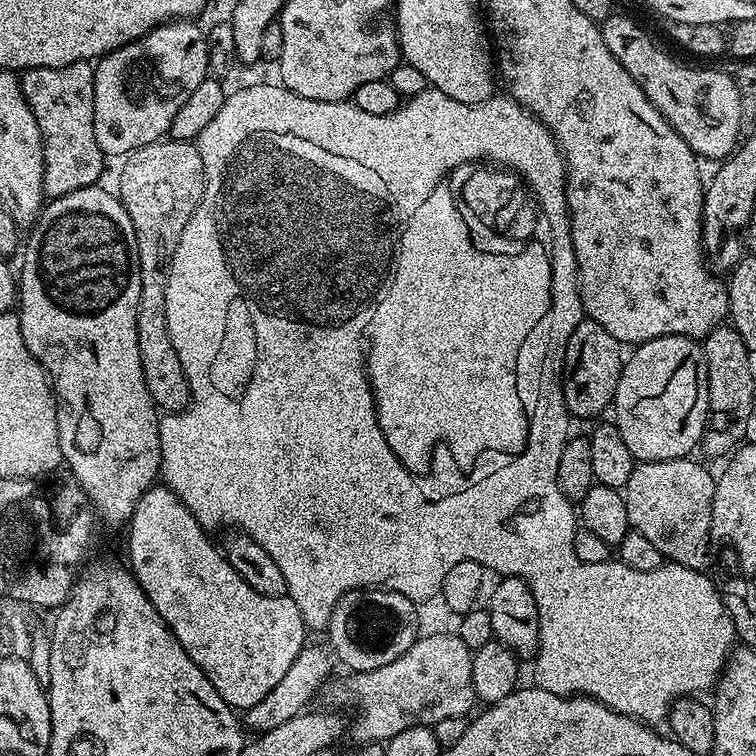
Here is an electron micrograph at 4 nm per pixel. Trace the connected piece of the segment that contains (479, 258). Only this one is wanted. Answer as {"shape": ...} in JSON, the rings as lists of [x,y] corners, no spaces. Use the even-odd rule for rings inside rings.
{"shape":[[[273,82],[273,84],[252,84],[252,85],[250,85],[250,86],[249,86],[249,88],[240,88],[240,89],[238,89],[238,90],[237,90],[237,92],[232,92],[232,91],[229,91],[229,92],[228,92],[228,93],[227,93],[227,95],[225,95],[225,98],[224,98],[224,101],[223,101],[223,102],[222,102],[222,110],[218,110],[218,114],[217,114],[217,116],[215,116],[215,117],[214,117],[214,118],[213,118],[213,120],[211,120],[211,121],[210,121],[210,122],[209,122],[209,124],[208,124],[208,125],[206,125],[206,130],[202,130],[202,134],[201,134],[201,135],[200,135],[200,136],[199,136],[199,138],[198,138],[198,139],[196,139],[196,140],[195,140],[195,141],[194,141],[194,143],[195,143],[195,146],[196,146],[196,149],[197,149],[197,150],[198,150],[198,154],[202,154],[202,166],[203,166],[203,167],[204,167],[204,193],[203,193],[203,194],[202,194],[202,202],[201,202],[201,203],[200,203],[200,205],[199,205],[199,206],[198,206],[198,210],[194,210],[194,214],[193,214],[193,215],[192,215],[192,217],[191,217],[191,218],[190,218],[190,222],[186,222],[186,230],[182,230],[182,238],[178,238],[178,250],[174,250],[174,258],[173,258],[173,259],[172,259],[172,265],[171,265],[171,266],[170,266],[170,270],[169,270],[169,271],[168,271],[168,285],[167,285],[167,286],[166,286],[166,326],[167,326],[167,327],[168,327],[168,329],[169,329],[169,330],[170,330],[170,342],[174,342],[174,350],[175,350],[175,351],[176,351],[176,352],[177,352],[177,354],[178,354],[178,362],[182,362],[182,370],[183,370],[183,371],[184,371],[184,373],[185,373],[185,374],[186,374],[186,382],[187,382],[187,383],[188,383],[188,389],[189,389],[189,390],[190,390],[190,394],[191,394],[191,395],[192,395],[192,398],[191,398],[191,401],[190,401],[190,403],[189,403],[189,405],[188,405],[188,407],[187,407],[187,408],[185,408],[185,409],[184,409],[184,411],[182,411],[182,412],[174,412],[174,413],[171,413],[171,414],[164,414],[164,415],[161,415],[161,417],[160,417],[160,476],[161,476],[161,477],[162,477],[162,484],[163,484],[163,487],[166,487],[166,488],[168,488],[168,489],[170,489],[170,490],[171,490],[171,492],[172,492],[172,493],[174,493],[174,494],[175,494],[175,496],[177,496],[177,497],[178,497],[178,499],[179,499],[179,500],[181,500],[181,501],[182,501],[182,502],[183,502],[183,504],[184,504],[184,505],[185,505],[185,506],[186,506],[186,510],[190,510],[190,514],[194,514],[194,518],[195,518],[195,519],[196,519],[196,521],[198,521],[198,523],[200,523],[200,525],[201,525],[201,527],[203,527],[203,528],[204,528],[204,529],[205,529],[205,530],[213,530],[213,529],[212,529],[212,528],[220,528],[220,527],[222,527],[222,526],[223,526],[223,524],[232,524],[232,525],[228,525],[228,526],[231,526],[231,527],[232,527],[232,528],[233,528],[233,529],[236,529],[236,530],[239,530],[239,531],[241,531],[241,532],[244,532],[244,533],[245,533],[245,534],[247,534],[247,535],[248,535],[248,536],[249,536],[249,537],[250,537],[250,538],[254,538],[254,542],[258,542],[258,546],[262,546],[262,550],[266,550],[266,554],[270,554],[270,558],[274,558],[274,563],[276,563],[276,565],[278,565],[278,566],[279,566],[279,567],[280,567],[280,568],[281,568],[281,570],[282,570],[282,574],[283,574],[283,575],[284,575],[284,577],[285,577],[285,578],[286,578],[286,586],[287,586],[287,587],[288,587],[288,595],[289,595],[289,596],[291,596],[291,597],[292,597],[292,599],[293,599],[293,600],[295,600],[295,602],[296,602],[296,605],[297,605],[297,606],[298,606],[298,610],[299,610],[299,611],[300,611],[300,613],[301,613],[301,614],[302,614],[302,618],[303,618],[303,619],[304,619],[304,626],[305,626],[305,629],[308,629],[308,630],[312,630],[312,628],[320,628],[320,630],[324,630],[324,629],[327,629],[327,627],[328,627],[328,623],[329,623],[329,622],[330,622],[330,618],[331,618],[331,617],[332,617],[332,615],[333,615],[333,614],[334,614],[334,610],[335,610],[335,609],[336,609],[336,603],[338,603],[338,602],[339,602],[339,601],[340,601],[340,599],[341,599],[341,598],[342,598],[342,597],[343,597],[343,596],[344,596],[344,595],[345,595],[345,594],[347,594],[347,592],[353,592],[353,590],[354,590],[354,589],[355,589],[355,588],[389,588],[389,589],[390,589],[390,590],[394,590],[394,591],[395,591],[395,592],[397,592],[397,593],[398,593],[398,594],[402,594],[402,595],[403,595],[403,596],[405,596],[405,597],[406,597],[406,598],[410,598],[410,599],[411,599],[411,600],[415,600],[415,601],[417,601],[417,602],[423,602],[423,600],[432,600],[432,599],[434,599],[434,598],[435,598],[435,600],[436,600],[436,599],[437,599],[437,597],[439,597],[439,596],[440,596],[440,595],[441,595],[441,591],[440,591],[440,587],[441,587],[441,586],[442,586],[442,584],[443,584],[443,582],[444,582],[444,581],[445,581],[445,577],[446,577],[446,574],[448,574],[448,573],[449,573],[449,571],[450,571],[450,570],[451,570],[451,569],[453,569],[453,567],[454,567],[454,566],[455,566],[455,565],[457,565],[457,564],[458,564],[458,562],[464,562],[464,561],[466,561],[466,560],[467,560],[467,559],[469,559],[469,560],[471,560],[471,561],[473,561],[473,562],[478,562],[478,563],[480,563],[480,564],[481,564],[481,565],[482,565],[482,566],[483,566],[483,567],[484,567],[484,569],[485,569],[485,570],[487,570],[487,571],[488,571],[488,572],[489,572],[489,573],[492,573],[492,572],[497,572],[497,574],[498,574],[498,575],[497,575],[497,577],[500,577],[500,578],[503,578],[503,577],[506,577],[506,576],[517,576],[517,577],[518,577],[518,579],[520,579],[520,580],[525,580],[525,581],[526,581],[526,582],[527,582],[527,584],[528,584],[528,589],[529,589],[529,590],[530,590],[530,591],[531,591],[531,592],[532,592],[532,593],[533,593],[533,594],[534,594],[534,598],[535,598],[535,599],[536,599],[536,605],[537,605],[537,606],[538,606],[538,610],[539,610],[539,611],[540,611],[540,646],[539,646],[539,648],[537,648],[537,649],[536,649],[536,651],[535,651],[535,653],[534,653],[534,661],[535,661],[535,660],[536,660],[536,680],[534,680],[534,684],[535,684],[535,687],[537,687],[537,688],[541,688],[541,689],[542,689],[542,690],[546,690],[546,691],[547,691],[547,692],[549,692],[549,693],[550,693],[550,694],[554,694],[554,695],[555,695],[555,696],[588,696],[588,697],[589,697],[589,698],[591,698],[591,700],[597,700],[597,701],[598,701],[598,702],[602,702],[602,703],[603,703],[603,704],[605,704],[605,705],[606,705],[606,706],[607,706],[607,708],[609,708],[609,709],[610,709],[610,710],[614,710],[614,711],[615,711],[615,712],[621,712],[621,713],[622,713],[622,715],[624,715],[624,716],[633,716],[633,718],[635,718],[635,720],[643,720],[643,721],[644,721],[644,723],[645,723],[645,724],[647,724],[647,725],[649,725],[649,726],[656,726],[656,725],[659,725],[659,723],[658,723],[658,722],[659,722],[659,720],[660,720],[660,723],[661,723],[661,721],[663,721],[663,720],[664,720],[664,719],[665,719],[665,717],[667,717],[667,715],[668,715],[668,711],[669,711],[669,710],[670,710],[670,706],[671,706],[671,705],[672,705],[672,703],[673,703],[673,702],[674,702],[674,701],[676,701],[676,700],[679,700],[679,699],[681,699],[681,698],[692,698],[692,697],[695,697],[695,696],[696,696],[696,695],[697,695],[697,694],[704,694],[704,693],[700,693],[700,692],[704,692],[704,691],[706,691],[706,690],[707,690],[707,688],[708,688],[708,691],[709,691],[709,690],[712,690],[712,689],[715,689],[715,686],[716,686],[716,681],[717,681],[717,680],[719,680],[719,679],[720,679],[720,674],[721,674],[721,672],[723,672],[723,670],[724,670],[724,663],[725,663],[725,662],[726,662],[726,661],[727,661],[727,660],[728,660],[728,658],[729,658],[729,655],[730,655],[730,653],[731,653],[731,652],[732,652],[732,651],[733,651],[733,648],[734,648],[734,645],[735,645],[735,644],[736,644],[736,643],[737,643],[737,640],[738,640],[738,637],[737,637],[737,634],[736,634],[736,627],[735,627],[735,626],[734,626],[734,622],[733,622],[733,621],[732,621],[732,615],[730,615],[730,614],[729,614],[729,613],[728,613],[728,611],[727,611],[727,610],[726,610],[726,606],[725,606],[725,605],[724,605],[724,599],[722,599],[722,598],[721,598],[721,597],[720,597],[720,590],[719,590],[719,587],[717,587],[717,585],[716,585],[716,584],[715,584],[715,583],[714,583],[714,580],[713,580],[713,577],[712,577],[712,576],[711,576],[711,575],[709,575],[709,573],[708,573],[708,572],[707,572],[707,571],[704,571],[704,570],[697,570],[697,569],[694,569],[694,568],[687,568],[687,567],[686,567],[686,566],[682,566],[682,565],[681,565],[681,564],[674,564],[674,563],[671,563],[671,562],[666,562],[666,563],[665,563],[665,564],[664,564],[664,565],[663,565],[663,566],[661,566],[661,567],[660,567],[660,568],[659,568],[659,569],[658,569],[658,570],[646,570],[646,571],[645,571],[645,572],[643,572],[643,571],[642,571],[642,570],[630,570],[630,566],[626,566],[626,565],[625,565],[625,564],[624,564],[624,563],[622,563],[622,562],[621,562],[621,560],[620,560],[620,559],[619,559],[619,558],[610,558],[610,559],[609,559],[609,560],[607,560],[607,561],[606,561],[606,562],[582,562],[582,561],[581,561],[581,560],[580,560],[580,559],[579,559],[579,558],[578,558],[578,554],[574,554],[574,534],[575,534],[575,533],[576,533],[576,530],[577,530],[577,527],[578,527],[578,512],[577,512],[577,509],[576,509],[576,508],[575,508],[575,507],[574,507],[574,504],[573,504],[573,501],[570,501],[570,500],[568,500],[568,499],[567,499],[567,498],[566,498],[566,494],[562,494],[562,490],[561,490],[561,489],[560,489],[560,487],[559,487],[559,486],[558,486],[558,462],[559,462],[559,461],[560,461],[560,459],[561,459],[561,458],[562,458],[562,450],[563,450],[563,449],[564,449],[564,443],[566,443],[566,441],[568,441],[568,440],[569,440],[569,439],[570,439],[570,431],[569,431],[569,432],[568,432],[568,422],[570,422],[570,415],[569,415],[569,413],[568,413],[568,410],[567,410],[567,407],[566,407],[566,405],[565,405],[565,404],[564,404],[564,400],[563,400],[563,386],[562,386],[562,384],[561,384],[561,376],[562,376],[562,374],[563,374],[563,372],[564,372],[564,351],[565,351],[565,350],[566,350],[566,348],[567,348],[567,340],[568,340],[568,339],[569,339],[569,338],[570,338],[570,334],[572,334],[572,333],[573,333],[573,332],[574,332],[574,328],[575,328],[575,327],[576,327],[576,326],[578,326],[578,324],[579,324],[579,322],[580,322],[580,320],[581,320],[581,319],[582,319],[582,317],[583,317],[583,316],[584,316],[584,307],[582,307],[582,305],[580,305],[580,282],[579,282],[579,280],[577,280],[577,279],[575,279],[575,278],[572,278],[572,279],[569,279],[569,280],[570,280],[570,282],[569,282],[569,284],[568,284],[568,288],[556,288],[556,255],[558,255],[558,254],[559,254],[559,252],[560,252],[560,240],[564,240],[564,242],[568,242],[568,241],[571,241],[571,239],[572,239],[572,232],[571,232],[571,230],[570,230],[570,222],[569,222],[569,221],[568,221],[568,172],[567,172],[567,170],[566,170],[566,169],[564,169],[564,153],[563,153],[563,152],[561,152],[561,150],[560,150],[560,146],[559,146],[559,144],[557,144],[557,142],[556,142],[556,140],[555,140],[555,138],[553,138],[553,136],[552,136],[552,132],[551,132],[551,130],[549,130],[549,129],[548,129],[548,128],[547,128],[547,127],[546,127],[546,125],[545,125],[545,124],[544,124],[544,123],[543,123],[543,122],[542,122],[542,121],[540,121],[540,119],[538,119],[538,117],[536,117],[536,116],[535,116],[535,115],[534,115],[534,114],[533,114],[533,112],[532,112],[532,111],[530,111],[530,110],[529,110],[529,109],[528,109],[528,108],[523,108],[523,107],[522,107],[522,105],[520,105],[520,104],[519,104],[519,103],[518,103],[518,102],[517,102],[517,100],[514,100],[514,99],[512,99],[512,97],[511,97],[511,96],[509,96],[509,95],[507,95],[507,94],[501,94],[501,96],[500,96],[500,94],[494,94],[494,95],[493,95],[493,96],[492,96],[492,97],[490,97],[490,99],[488,99],[488,100],[487,100],[487,101],[486,101],[486,103],[484,103],[484,104],[463,104],[463,103],[462,103],[462,102],[454,102],[454,98],[450,98],[450,97],[449,97],[449,96],[447,96],[447,95],[446,95],[446,94],[442,94],[442,93],[441,93],[441,92],[440,92],[440,91],[439,91],[439,90],[437,90],[437,88],[434,88],[434,87],[431,87],[431,86],[428,86],[428,87],[425,87],[425,89],[424,89],[424,92],[423,92],[423,93],[422,93],[422,94],[418,94],[418,95],[417,95],[417,96],[409,96],[409,97],[407,97],[407,99],[405,99],[405,100],[404,100],[404,101],[403,101],[403,103],[401,103],[401,105],[400,105],[400,107],[398,107],[398,108],[396,108],[396,109],[394,109],[394,110],[393,110],[393,112],[391,112],[391,113],[390,113],[390,114],[366,114],[366,110],[358,110],[358,109],[357,109],[357,108],[356,108],[356,105],[355,105],[355,104],[353,104],[353,103],[351,103],[351,102],[341,102],[341,103],[339,103],[339,104],[335,104],[335,103],[334,103],[334,102],[318,102],[318,101],[317,101],[317,100],[311,100],[311,99],[310,99],[310,98],[302,98],[302,97],[301,97],[301,96],[299,96],[299,95],[298,95],[298,94],[294,94],[294,93],[293,93],[293,92],[292,92],[292,91],[291,91],[291,90],[289,90],[289,89],[288,89],[288,88],[286,88],[286,87],[283,87],[283,86],[281,86],[281,85],[280,85],[280,84],[279,84],[279,83],[276,83],[276,82]],[[483,156],[485,156],[485,158],[486,158],[486,159],[488,159],[488,160],[493,160],[493,162],[494,162],[494,163],[496,163],[496,164],[501,164],[501,166],[502,166],[502,167],[504,167],[504,168],[513,168],[513,170],[514,170],[514,171],[516,171],[516,172],[517,172],[517,174],[518,174],[518,175],[520,175],[520,177],[516,177],[516,176],[515,176],[515,174],[514,174],[514,173],[512,173],[512,172],[503,172],[503,170],[502,170],[502,169],[500,169],[500,168],[484,168],[484,169],[482,169],[482,170],[481,170],[481,172],[480,172],[480,181],[479,181],[479,180],[478,180],[478,179],[476,179],[476,178],[472,178],[472,179],[470,179],[470,180],[468,180],[468,181],[466,181],[466,182],[465,182],[465,184],[464,184],[464,204],[465,204],[465,206],[466,206],[466,207],[468,207],[468,208],[469,208],[469,210],[470,210],[470,211],[472,211],[472,212],[473,212],[473,214],[474,214],[474,215],[476,215],[476,216],[477,216],[477,218],[478,218],[478,219],[480,219],[480,220],[485,220],[485,222],[486,222],[486,223],[488,223],[488,225],[486,225],[486,226],[485,226],[485,228],[484,228],[484,237],[480,237],[480,236],[475,236],[475,234],[474,234],[474,233],[472,233],[472,232],[471,232],[471,228],[472,228],[472,224],[471,224],[471,222],[470,222],[470,221],[468,221],[468,216],[467,216],[467,214],[466,214],[466,213],[464,213],[464,212],[463,212],[463,210],[462,210],[462,209],[460,209],[460,208],[459,208],[459,204],[460,204],[460,200],[459,200],[459,198],[458,198],[458,197],[456,197],[456,196],[452,196],[452,192],[451,192],[451,190],[450,190],[450,189],[448,189],[448,188],[447,188],[447,186],[446,186],[446,185],[444,185],[444,184],[443,184],[443,180],[444,180],[444,173],[446,173],[446,172],[452,172],[452,171],[454,171],[454,170],[455,170],[455,168],[460,168],[460,167],[462,167],[462,166],[463,166],[463,164],[472,164],[472,163],[474,163],[474,162],[475,162],[475,160],[480,160],[480,159],[482,159],[482,158],[483,158]],[[532,192],[536,192],[536,197],[534,197],[534,198],[533,198],[533,200],[532,200],[532,209],[530,209],[530,210],[529,210],[529,212],[528,212],[528,199],[530,199],[530,198],[531,198],[531,196],[532,196]],[[527,212],[528,212],[528,225],[526,225],[526,226],[525,226],[525,228],[524,228],[524,229],[522,229],[522,230],[521,230],[521,232],[519,232],[519,230],[518,230],[518,229],[516,229],[516,228],[512,228],[512,227],[514,227],[514,226],[515,226],[515,224],[516,224],[516,223],[518,223],[518,222],[519,222],[519,220],[520,220],[520,219],[522,219],[522,218],[523,218],[523,216],[524,216],[524,215],[526,215],[526,214],[527,214]],[[539,300],[544,300],[544,304],[545,304],[545,308],[544,308],[544,312],[545,312],[545,316],[544,316],[544,320],[545,320],[545,322],[546,322],[546,323],[548,323],[548,328],[540,328],[540,327],[542,327],[542,326],[543,326],[543,324],[544,324],[544,320],[543,320],[543,318],[542,318],[542,317],[540,317],[540,312],[539,312],[539,310],[538,310],[538,309],[536,309],[536,308],[535,308],[535,306],[534,306],[534,305],[532,305],[532,304],[536,304],[536,303],[538,303],[538,302],[539,302]],[[426,410],[432,410],[432,414],[434,414],[434,418],[448,418],[448,416],[446,416],[446,412],[444,412],[444,410],[450,410],[450,412],[454,412],[454,414],[456,414],[456,416],[458,416],[458,418],[462,418],[462,422],[464,422],[464,426],[462,426],[462,430],[468,430],[468,434],[470,434],[470,436],[468,436],[468,442],[466,442],[466,444],[468,444],[468,448],[466,448],[466,454],[450,454],[450,452],[446,452],[446,454],[444,454],[444,458],[442,458],[442,464],[440,464],[440,460],[438,460],[438,462],[436,462],[436,458],[432,458],[432,470],[430,470],[430,472],[432,472],[432,478],[422,478],[422,480],[418,480],[418,484],[416,484],[416,480],[414,480],[414,478],[412,478],[412,476],[408,476],[408,472],[406,472],[406,470],[404,470],[404,468],[402,468],[402,467],[400,467],[400,463],[397,463],[397,461],[396,461],[396,456],[394,456],[394,454],[396,454],[396,450],[394,450],[394,448],[392,448],[392,446],[388,446],[388,444],[390,444],[390,442],[388,442],[388,440],[392,440],[392,444],[394,444],[394,442],[396,442],[396,440],[394,440],[394,430],[398,430],[398,434],[402,434],[402,430],[406,430],[406,422],[410,422],[410,421],[409,421],[409,420],[408,420],[408,418],[410,418],[410,416],[412,416],[412,414],[416,414],[416,416],[418,416],[418,414],[426,414]],[[508,454],[514,454],[514,456],[520,456],[520,457],[521,457],[521,458],[522,458],[522,459],[521,459],[521,460],[519,460],[519,461],[517,461],[517,463],[516,463],[516,465],[513,465],[513,467],[512,467],[512,468],[511,468],[511,469],[509,469],[509,470],[506,470],[506,472],[505,472],[505,473],[504,473],[504,474],[500,474],[500,475],[498,475],[498,476],[497,476],[497,477],[495,477],[495,478],[494,478],[494,481],[491,481],[491,480],[480,480],[480,482],[478,482],[478,484],[476,484],[476,482],[470,482],[470,488],[468,488],[468,492],[466,492],[466,493],[465,493],[465,494],[458,494],[458,492],[456,492],[456,490],[452,490],[452,492],[446,492],[446,494],[442,494],[442,496],[436,496],[436,498],[434,498],[434,500],[428,500],[428,501],[427,501],[427,502],[426,502],[426,501],[425,501],[425,500],[423,500],[423,499],[422,499],[422,497],[421,497],[421,496],[420,496],[420,492],[428,492],[428,494],[434,494],[434,492],[436,492],[436,494],[440,494],[440,488],[448,488],[448,486],[450,486],[450,484],[458,484],[458,470],[460,470],[460,472],[462,472],[462,470],[464,470],[464,474],[466,474],[466,470],[468,470],[468,476],[472,476],[472,474],[476,474],[476,472],[488,472],[488,462],[490,462],[490,460],[488,460],[488,456],[492,456],[492,458],[494,458],[494,460],[492,460],[492,468],[494,468],[494,462],[496,462],[496,466],[498,466],[498,456],[502,456],[502,462],[504,462],[504,460],[506,460],[506,456],[508,456]]]}

